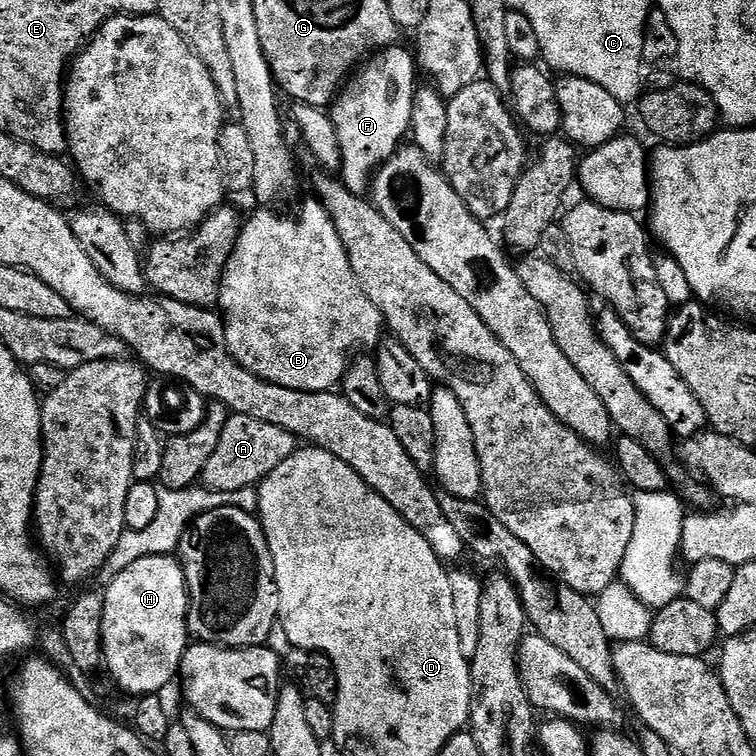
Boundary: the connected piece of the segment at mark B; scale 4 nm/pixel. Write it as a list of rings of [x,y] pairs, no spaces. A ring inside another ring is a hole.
[[[311,198],[300,208],[296,220],[288,216],[279,216],[276,212],[256,212],[252,217],[247,217],[246,223],[240,229],[240,237],[236,243],[236,249],[224,268],[224,276],[220,280],[219,311],[222,313],[224,333],[228,348],[235,358],[246,370],[250,370],[258,378],[269,380],[272,384],[284,387],[292,384],[290,390],[302,390],[303,392],[326,392],[335,389],[344,379],[344,372],[354,359],[356,347],[361,344],[361,349],[372,350],[381,343],[386,325],[384,315],[376,309],[374,302],[362,294],[362,286],[358,286],[358,278],[354,278],[354,270],[350,266],[350,258],[346,254],[346,246],[342,246],[342,238],[338,238],[338,230],[334,228],[334,222],[330,214],[325,210],[319,199]]]

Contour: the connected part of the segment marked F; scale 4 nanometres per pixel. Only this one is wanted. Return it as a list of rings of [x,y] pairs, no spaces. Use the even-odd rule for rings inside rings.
[[[395,44],[375,53],[343,85],[331,109],[330,115],[337,130],[338,146],[346,154],[338,176],[351,192],[367,193],[372,177],[376,175],[380,165],[389,160],[392,153],[401,147],[402,141],[409,135],[412,100],[415,98],[418,81],[408,76],[408,72],[416,72],[418,64],[410,50],[409,53],[400,47]],[[375,83],[390,86],[400,84],[400,88],[394,89],[389,96],[379,96],[378,93],[372,92],[376,88]]]

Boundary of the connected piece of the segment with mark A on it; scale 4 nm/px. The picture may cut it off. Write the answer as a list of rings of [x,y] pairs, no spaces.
[[[231,413],[218,446],[202,472],[201,485],[220,493],[234,493],[255,487],[268,477],[270,470],[278,470],[278,466],[282,466],[282,462],[286,462],[286,458],[290,458],[297,447],[296,436],[290,430],[270,426],[270,422],[261,422],[252,415]]]

